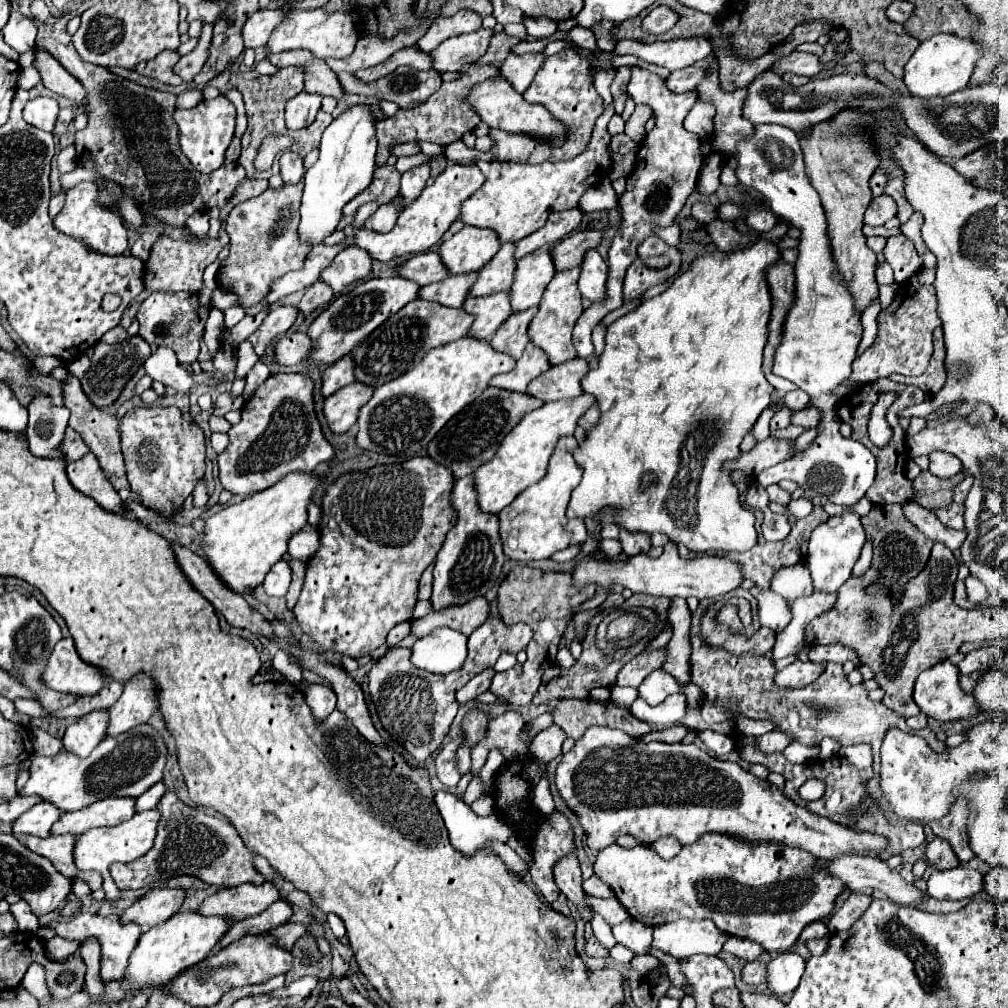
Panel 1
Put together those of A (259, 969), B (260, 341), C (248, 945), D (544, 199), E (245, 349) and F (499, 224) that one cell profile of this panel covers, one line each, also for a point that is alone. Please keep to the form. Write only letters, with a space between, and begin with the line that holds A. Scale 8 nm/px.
A C
B
D F
E

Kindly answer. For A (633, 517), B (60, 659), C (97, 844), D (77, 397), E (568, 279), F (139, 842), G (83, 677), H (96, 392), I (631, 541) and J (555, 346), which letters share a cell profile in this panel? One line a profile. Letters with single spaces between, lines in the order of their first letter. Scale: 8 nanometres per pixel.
A
B G
C F
D
E J
H
I

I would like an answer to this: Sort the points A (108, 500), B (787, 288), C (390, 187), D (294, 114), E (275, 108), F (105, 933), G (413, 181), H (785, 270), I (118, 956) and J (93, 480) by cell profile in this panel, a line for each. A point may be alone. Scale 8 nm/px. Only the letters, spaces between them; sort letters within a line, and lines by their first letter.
A J
B H
C
D
E
F I
G

